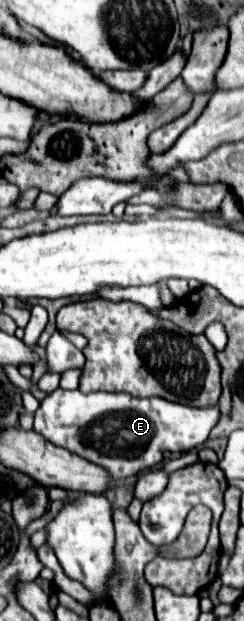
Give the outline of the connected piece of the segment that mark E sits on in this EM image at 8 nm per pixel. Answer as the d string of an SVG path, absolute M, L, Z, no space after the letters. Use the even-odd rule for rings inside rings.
M58 388L40 402L34 414L34 430L48 442L100 464L116 480L126 480L144 468L160 464L166 450L182 454L202 446L218 420L218 406L194 408L164 398L136 398L126 392L84 394L80 390Z

